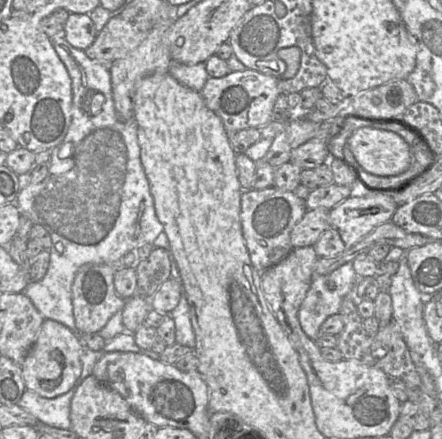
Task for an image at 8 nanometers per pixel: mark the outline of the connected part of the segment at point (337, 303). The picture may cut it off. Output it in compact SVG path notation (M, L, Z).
M352 262L329 275L314 277L298 312L300 326L310 339L318 338L320 327L329 316L339 314L342 300L352 294L358 280Z

